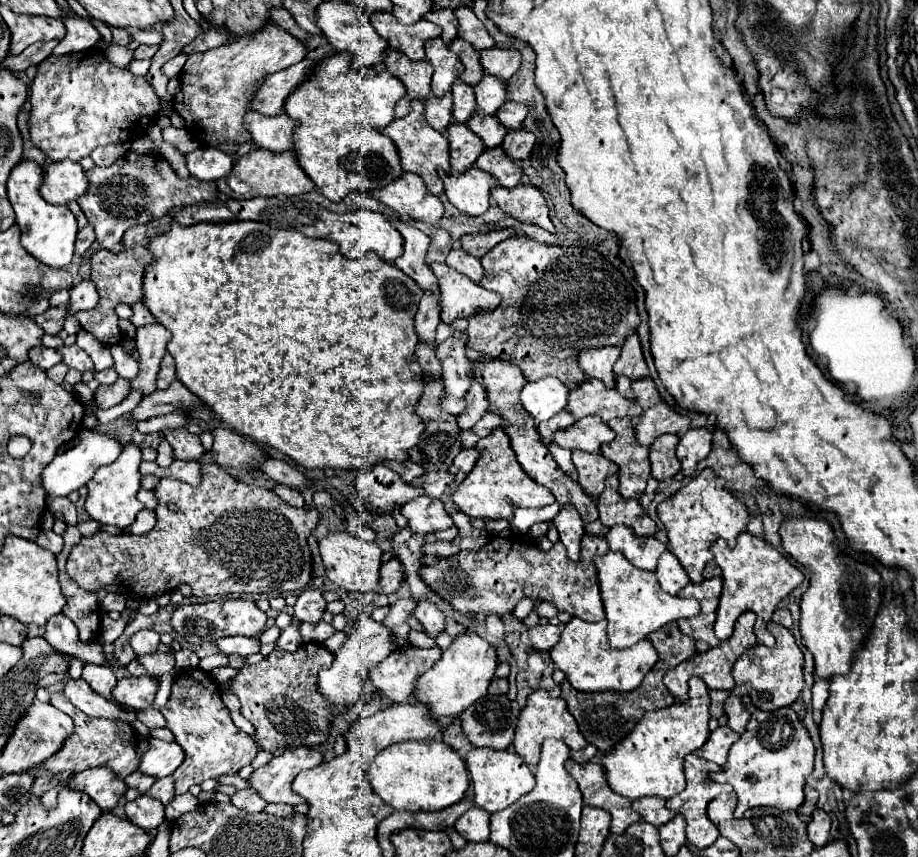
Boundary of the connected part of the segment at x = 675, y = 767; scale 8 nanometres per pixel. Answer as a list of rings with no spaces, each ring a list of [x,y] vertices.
[[[694,677],[688,681],[689,700],[686,703],[672,703],[668,709],[644,713],[640,719],[640,725],[620,741],[612,749],[612,753],[604,753],[600,757],[600,763],[604,765],[608,785],[612,785],[612,791],[628,797],[630,801],[646,795],[656,797],[672,797],[680,793],[686,785],[684,781],[684,757],[692,753],[694,749],[702,747],[708,739],[708,721],[710,721],[710,695],[708,687],[700,677]]]

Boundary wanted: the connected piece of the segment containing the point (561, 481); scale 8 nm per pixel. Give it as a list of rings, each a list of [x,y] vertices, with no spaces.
[[[482,357],[480,361],[474,363],[472,379],[474,379],[474,381],[480,381],[480,383],[484,385],[484,389],[486,389],[486,393],[488,393],[488,403],[490,403],[488,411],[502,417],[502,429],[504,429],[504,431],[508,433],[508,437],[510,437],[510,447],[512,447],[512,451],[516,453],[516,459],[518,459],[520,467],[522,467],[534,481],[538,481],[538,483],[542,483],[544,487],[548,487],[548,489],[554,493],[554,497],[556,497],[556,501],[558,501],[560,505],[572,503],[572,505],[576,507],[576,511],[580,513],[584,525],[596,521],[596,519],[598,519],[598,511],[596,511],[594,501],[580,489],[580,485],[578,485],[576,481],[572,481],[568,475],[564,475],[564,471],[558,467],[558,463],[554,461],[554,457],[552,457],[552,453],[548,451],[548,447],[542,445],[540,435],[538,435],[538,431],[536,431],[534,419],[530,417],[530,413],[528,413],[528,411],[522,407],[522,403],[520,403],[520,387],[524,387],[524,383],[526,383],[522,371],[520,371],[516,365],[506,363],[506,361],[498,359],[498,357]]]

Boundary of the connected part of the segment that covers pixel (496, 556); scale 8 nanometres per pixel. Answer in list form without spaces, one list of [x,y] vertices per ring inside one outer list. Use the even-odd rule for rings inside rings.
[[[512,531],[508,537],[490,537],[488,543],[478,551],[460,551],[450,557],[438,557],[436,563],[424,565],[418,575],[420,579],[448,601],[458,613],[464,615],[500,615],[512,613],[516,603],[524,597],[534,601],[548,601],[558,611],[566,611],[572,617],[584,621],[602,621],[604,607],[598,591],[596,569],[592,563],[594,555],[608,553],[610,547],[604,537],[584,535],[580,561],[572,561],[566,555],[564,545],[558,541],[550,551],[542,551],[534,541]]]

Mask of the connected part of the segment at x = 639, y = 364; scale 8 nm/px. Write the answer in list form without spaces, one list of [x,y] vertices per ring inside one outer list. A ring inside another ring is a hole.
[[[636,335],[626,337],[626,341],[622,345],[622,353],[614,365],[614,373],[626,375],[630,381],[636,381],[636,379],[642,379],[648,375],[648,367],[646,367],[646,361],[642,357],[640,341]]]

